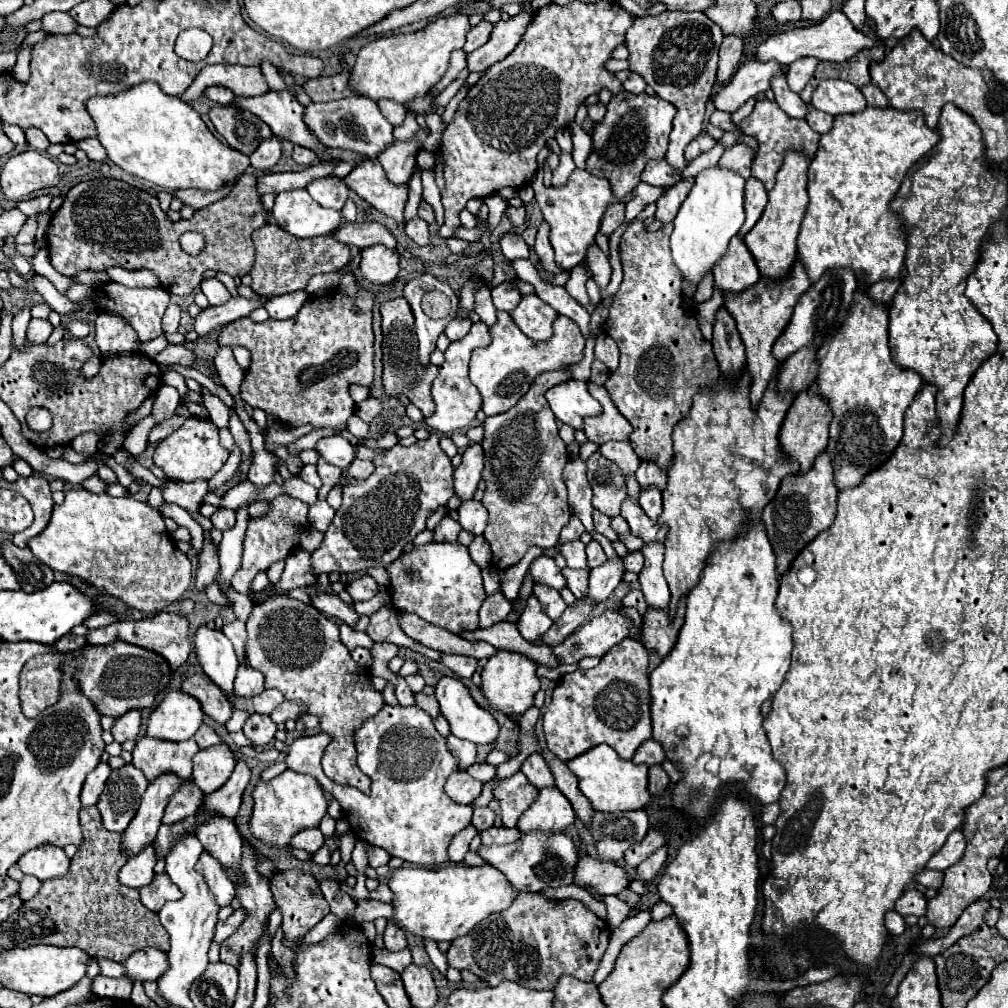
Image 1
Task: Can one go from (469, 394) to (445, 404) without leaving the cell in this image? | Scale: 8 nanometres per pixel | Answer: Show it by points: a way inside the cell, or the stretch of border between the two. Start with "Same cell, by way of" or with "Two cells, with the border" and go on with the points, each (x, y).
Same cell, by way of (457, 399)

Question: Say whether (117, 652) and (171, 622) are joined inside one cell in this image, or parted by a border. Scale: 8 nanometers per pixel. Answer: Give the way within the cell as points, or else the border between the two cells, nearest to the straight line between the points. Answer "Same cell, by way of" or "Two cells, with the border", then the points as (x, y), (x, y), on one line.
Two cells, with the border (87, 644), (107, 645), (114, 643), (114, 641), (125, 641), (129, 644), (132, 643), (132, 645), (139, 645), (163, 655), (174, 671)

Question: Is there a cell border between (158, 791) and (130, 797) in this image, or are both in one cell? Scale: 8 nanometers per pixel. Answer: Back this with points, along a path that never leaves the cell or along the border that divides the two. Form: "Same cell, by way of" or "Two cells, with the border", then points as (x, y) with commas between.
Two cells, with the border (124, 832), (130, 821), (136, 816), (142, 795), (146, 792), (149, 782)

